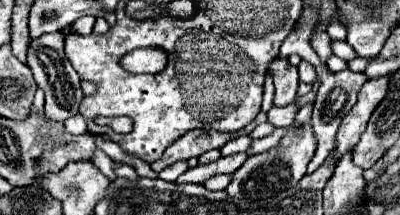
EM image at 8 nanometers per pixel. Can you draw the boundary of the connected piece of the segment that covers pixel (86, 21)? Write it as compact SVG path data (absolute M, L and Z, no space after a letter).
M83 16L83 18L73 22L73 32L77 32L77 34L91 34L93 32L93 24L95 24L93 16Z

